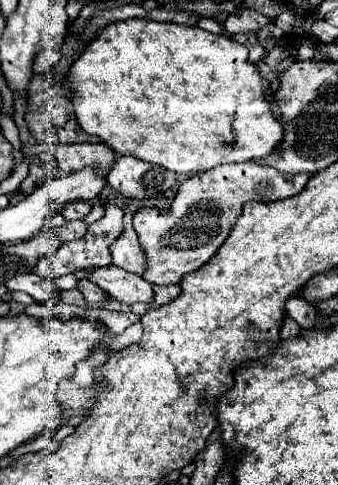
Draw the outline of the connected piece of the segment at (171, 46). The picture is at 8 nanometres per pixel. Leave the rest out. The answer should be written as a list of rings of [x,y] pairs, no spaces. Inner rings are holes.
[[[126,19],[126,21],[114,21],[110,25],[106,25],[104,29],[100,29],[94,37],[94,41],[88,43],[88,47],[84,49],[82,57],[78,57],[72,67],[70,67],[70,75],[66,77],[66,81],[62,83],[62,89],[66,91],[76,119],[80,123],[80,127],[90,133],[96,135],[102,143],[106,143],[114,153],[118,155],[132,155],[136,159],[142,159],[146,163],[156,163],[162,165],[174,173],[180,175],[196,175],[200,171],[212,169],[216,165],[222,163],[242,163],[242,161],[250,161],[250,159],[260,159],[266,157],[274,147],[278,147],[278,143],[282,141],[282,121],[280,117],[272,111],[270,105],[270,97],[266,95],[266,81],[260,77],[258,69],[248,61],[248,49],[240,43],[236,43],[232,37],[224,37],[224,35],[214,35],[208,33],[204,29],[192,27],[192,25],[180,25],[180,23],[160,23],[160,21],[152,21],[152,19]]]

